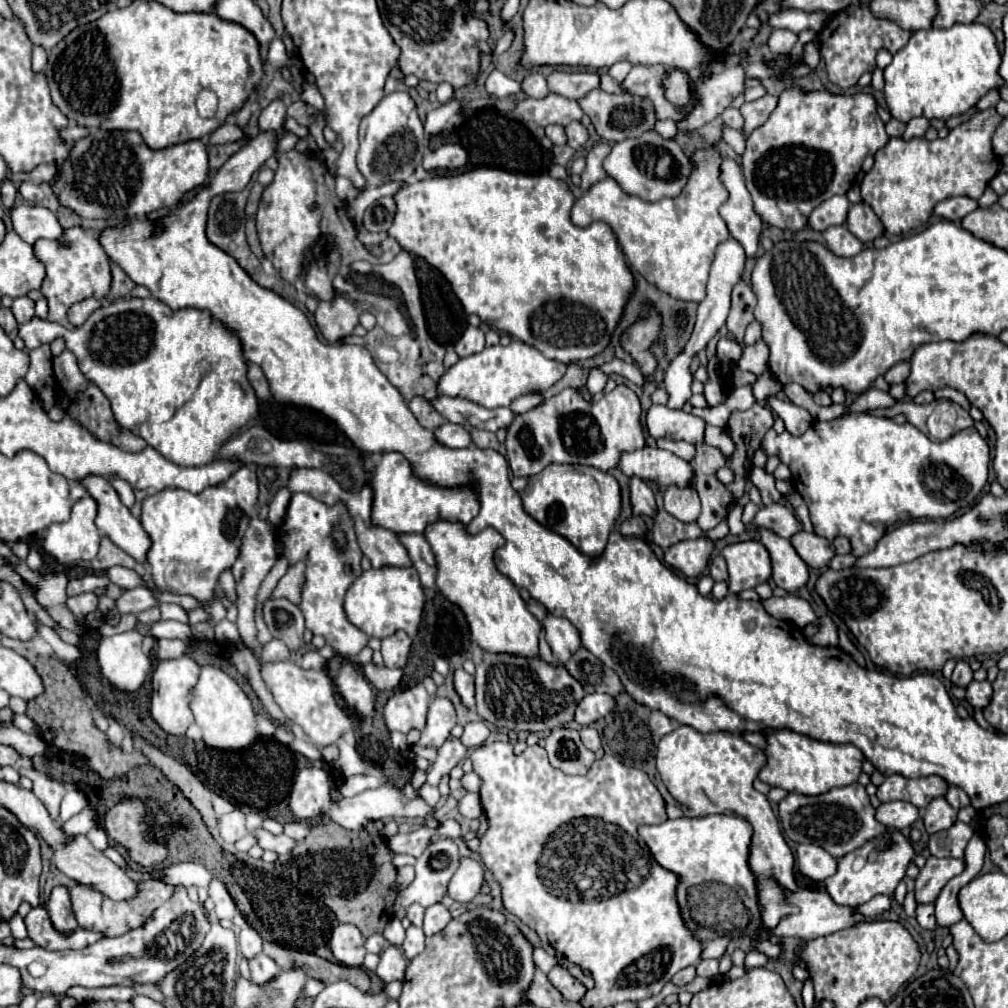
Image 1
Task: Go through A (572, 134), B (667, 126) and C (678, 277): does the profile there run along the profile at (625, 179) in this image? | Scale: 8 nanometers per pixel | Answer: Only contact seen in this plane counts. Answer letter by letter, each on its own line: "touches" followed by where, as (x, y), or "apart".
A: apart
B: touches (661, 136)
C: touches (653, 200)

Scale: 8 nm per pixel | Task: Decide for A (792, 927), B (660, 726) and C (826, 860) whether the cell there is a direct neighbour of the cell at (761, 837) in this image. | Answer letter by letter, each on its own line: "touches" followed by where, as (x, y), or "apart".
A: touches (788, 904)
B: touches (670, 732)
C: touches (794, 861)

